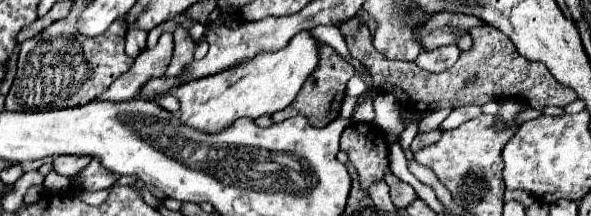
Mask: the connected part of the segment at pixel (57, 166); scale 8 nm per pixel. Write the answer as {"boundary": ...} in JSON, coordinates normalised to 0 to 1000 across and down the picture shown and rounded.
{"boundary":[[[108,718],[91,736],[91,792],[108,819],[125,819],[132,792],[139,792],[152,755],[152,727],[125,727],[125,718]]]}

